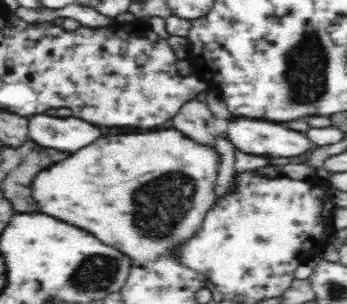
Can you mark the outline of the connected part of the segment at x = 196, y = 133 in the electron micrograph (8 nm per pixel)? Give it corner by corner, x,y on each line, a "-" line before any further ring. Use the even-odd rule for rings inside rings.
196,100
182,105
180,112
172,119
172,126
200,146
215,150
216,117
208,109
208,105

